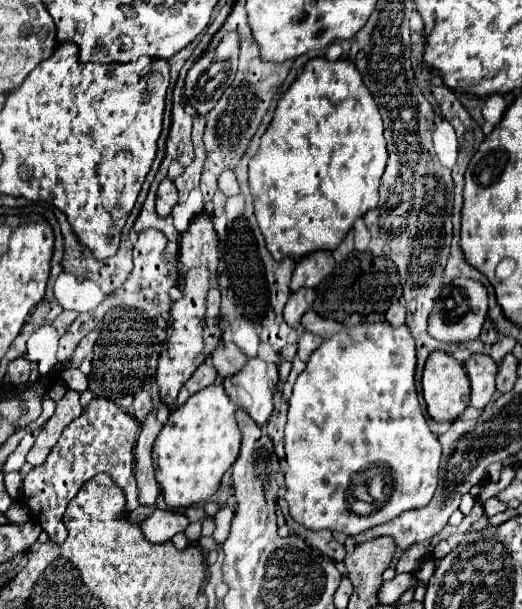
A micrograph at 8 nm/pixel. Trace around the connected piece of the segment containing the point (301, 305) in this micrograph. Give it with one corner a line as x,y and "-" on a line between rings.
302,287
300,291
294,291
290,295
286,307
284,307
284,319
286,319
286,323
298,327
302,313
312,305
312,301
314,301
314,289

